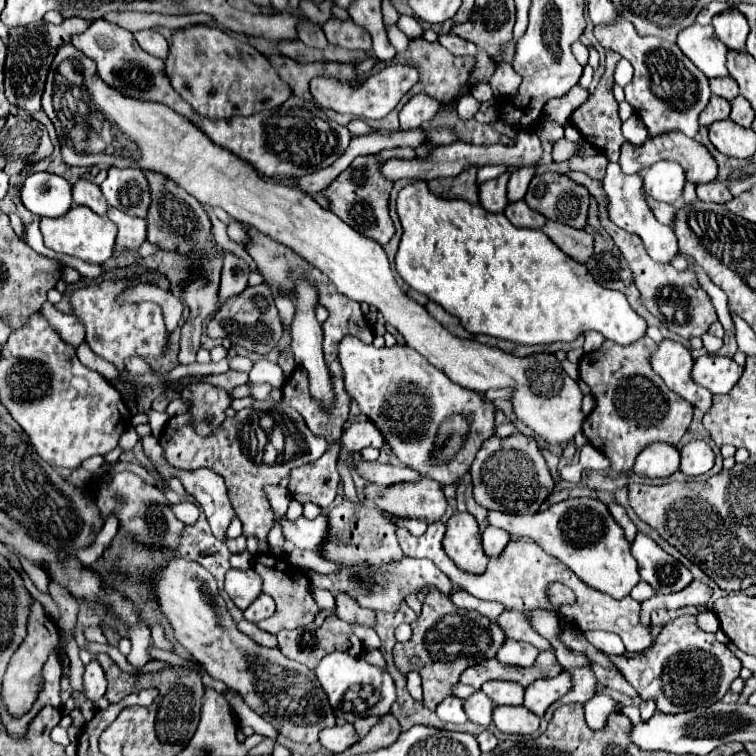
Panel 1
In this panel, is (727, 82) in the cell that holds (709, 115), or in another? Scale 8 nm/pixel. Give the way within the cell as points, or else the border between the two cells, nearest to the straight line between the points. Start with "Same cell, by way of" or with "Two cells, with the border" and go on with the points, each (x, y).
Two cells, with the border (713, 94), (718, 95), (718, 97), (723, 97), (724, 99), (727, 99), (729, 102), (731, 102)

